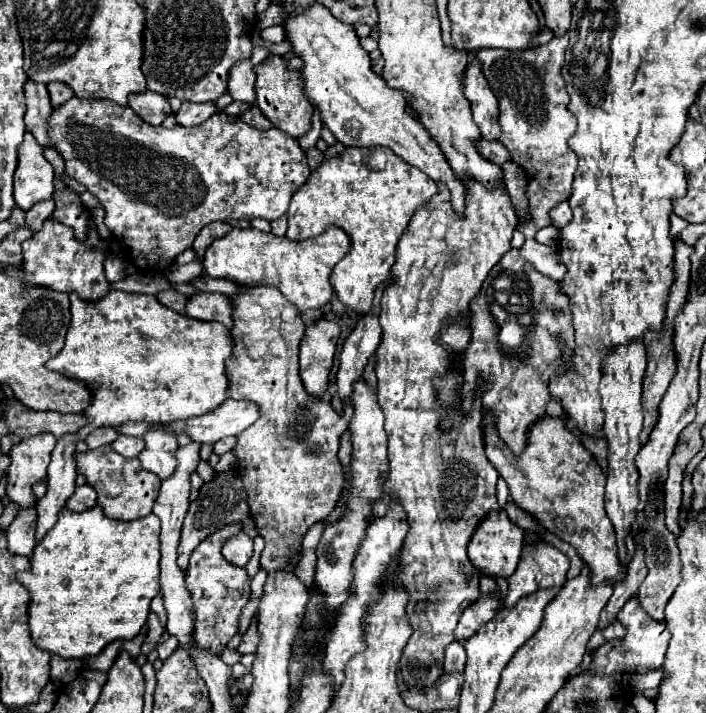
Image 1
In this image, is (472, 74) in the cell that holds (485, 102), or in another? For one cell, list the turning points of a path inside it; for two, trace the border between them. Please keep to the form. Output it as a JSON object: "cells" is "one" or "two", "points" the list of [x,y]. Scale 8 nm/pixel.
{"cells":"one","points":[[474,89]]}

